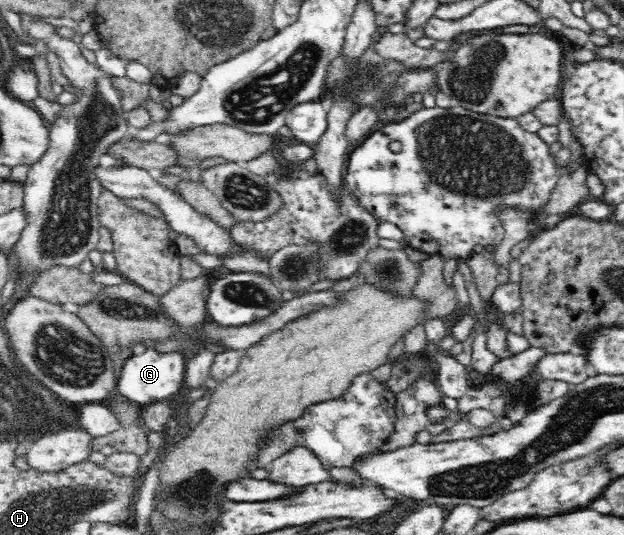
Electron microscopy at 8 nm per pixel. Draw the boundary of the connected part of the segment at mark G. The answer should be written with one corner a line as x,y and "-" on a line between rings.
153,348
138,350
136,354
125,360
125,366
117,384
119,393
130,401
144,406
162,401
181,390
185,367
185,357
178,352
161,353

